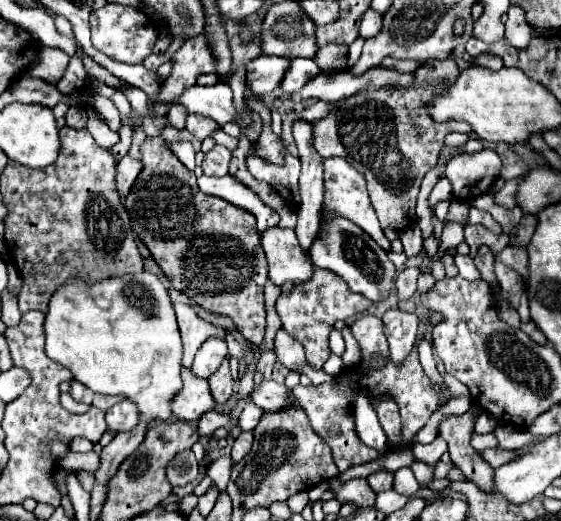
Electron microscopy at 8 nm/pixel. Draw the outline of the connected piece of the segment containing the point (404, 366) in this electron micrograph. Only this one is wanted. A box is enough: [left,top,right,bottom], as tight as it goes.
[292,315,440,471]

